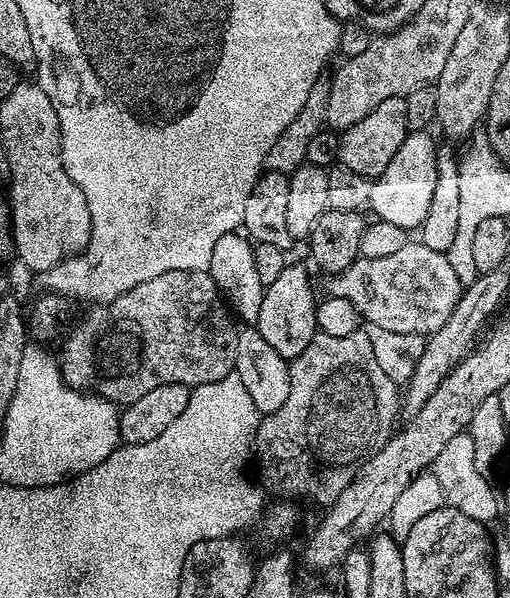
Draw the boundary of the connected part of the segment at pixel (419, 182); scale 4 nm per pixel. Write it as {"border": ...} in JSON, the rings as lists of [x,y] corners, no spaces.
{"border":[[[415,129],[406,132],[399,151],[387,163],[383,175],[372,178],[369,209],[372,216],[379,221],[395,223],[407,231],[420,230],[423,219],[427,219],[427,210],[431,208],[431,199],[435,192],[435,159],[438,142],[433,141],[432,132]]]}

